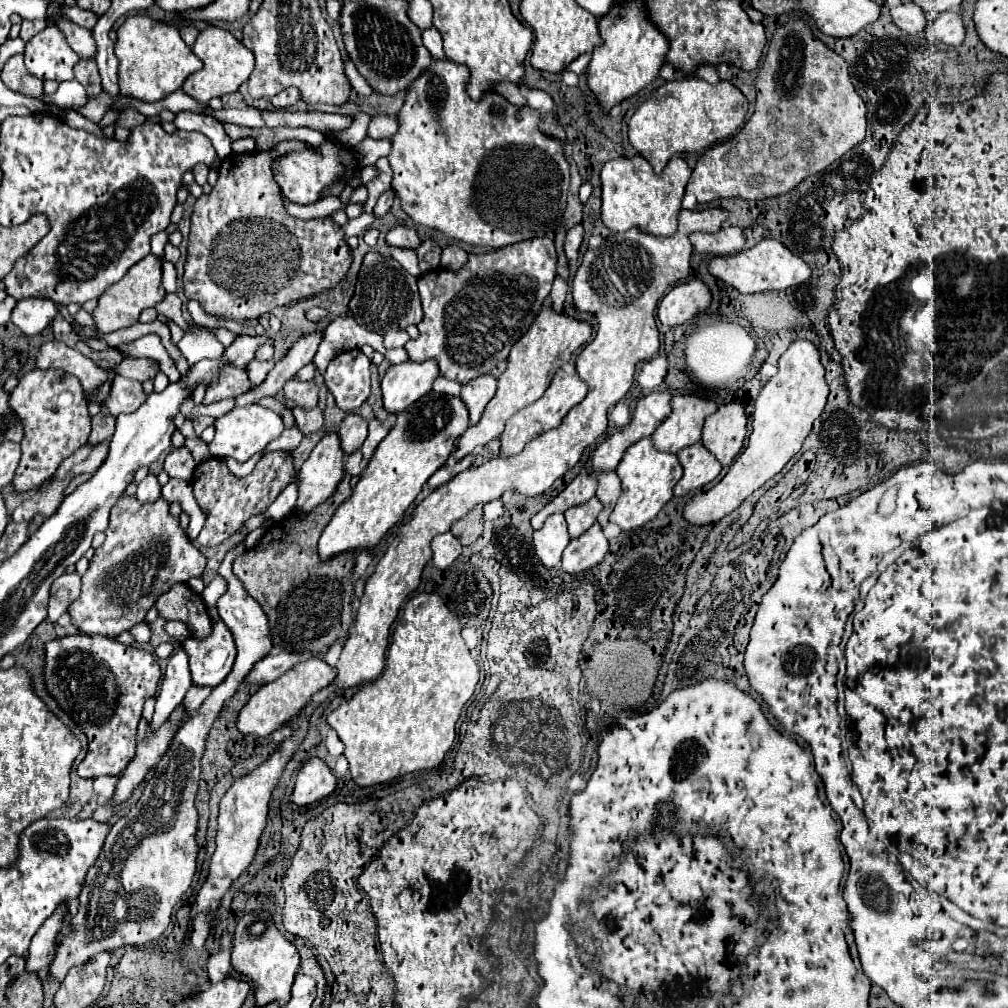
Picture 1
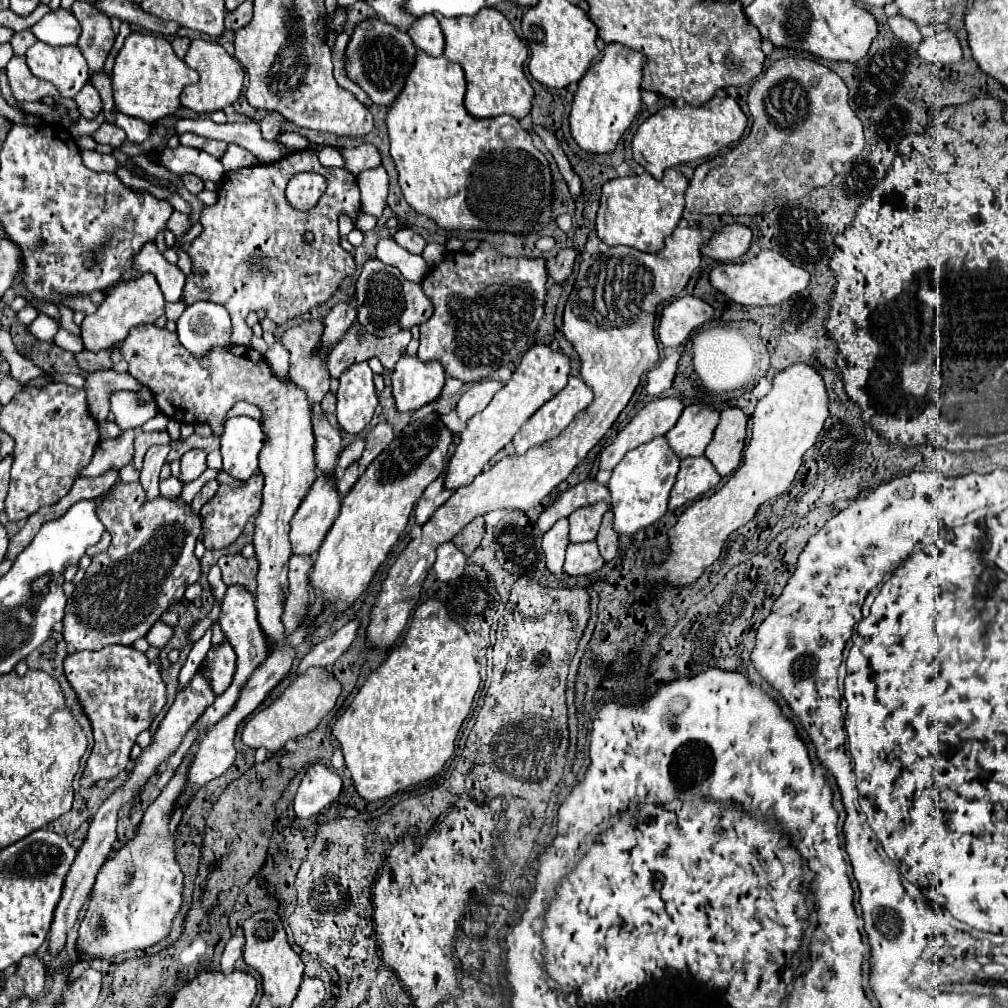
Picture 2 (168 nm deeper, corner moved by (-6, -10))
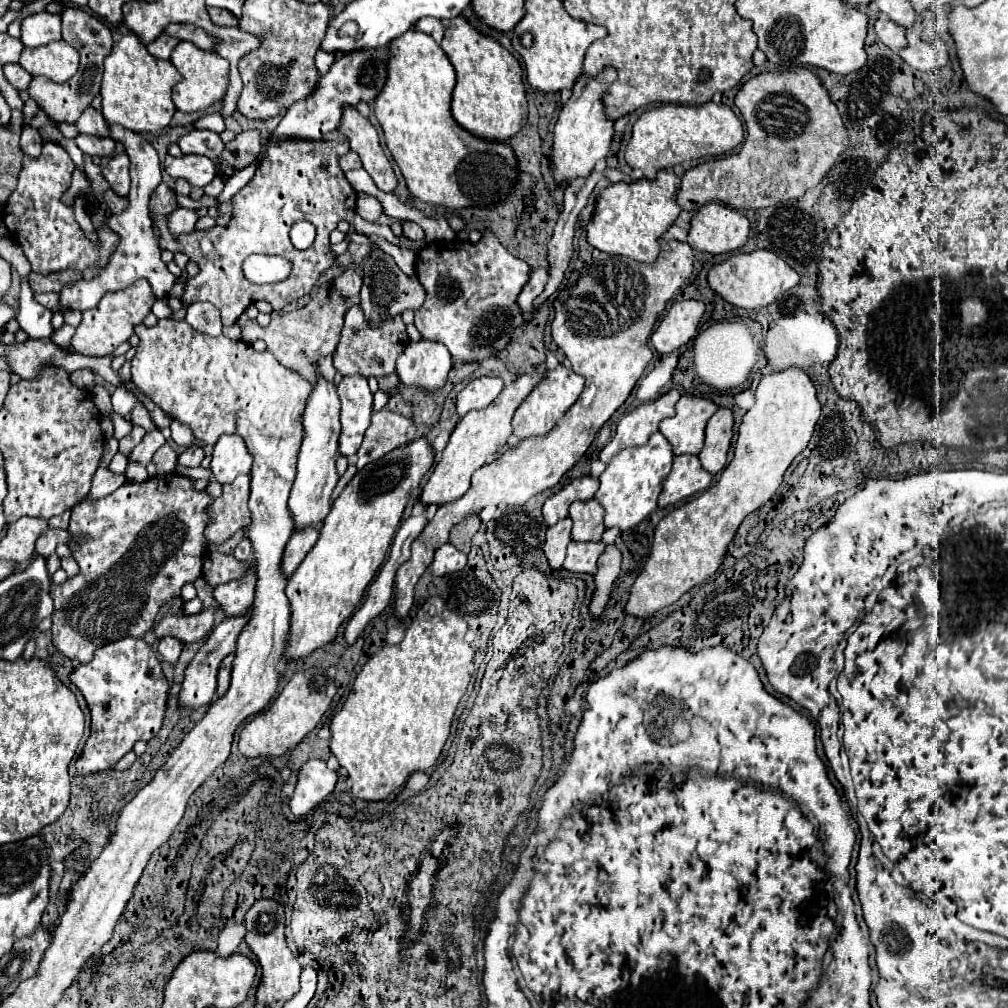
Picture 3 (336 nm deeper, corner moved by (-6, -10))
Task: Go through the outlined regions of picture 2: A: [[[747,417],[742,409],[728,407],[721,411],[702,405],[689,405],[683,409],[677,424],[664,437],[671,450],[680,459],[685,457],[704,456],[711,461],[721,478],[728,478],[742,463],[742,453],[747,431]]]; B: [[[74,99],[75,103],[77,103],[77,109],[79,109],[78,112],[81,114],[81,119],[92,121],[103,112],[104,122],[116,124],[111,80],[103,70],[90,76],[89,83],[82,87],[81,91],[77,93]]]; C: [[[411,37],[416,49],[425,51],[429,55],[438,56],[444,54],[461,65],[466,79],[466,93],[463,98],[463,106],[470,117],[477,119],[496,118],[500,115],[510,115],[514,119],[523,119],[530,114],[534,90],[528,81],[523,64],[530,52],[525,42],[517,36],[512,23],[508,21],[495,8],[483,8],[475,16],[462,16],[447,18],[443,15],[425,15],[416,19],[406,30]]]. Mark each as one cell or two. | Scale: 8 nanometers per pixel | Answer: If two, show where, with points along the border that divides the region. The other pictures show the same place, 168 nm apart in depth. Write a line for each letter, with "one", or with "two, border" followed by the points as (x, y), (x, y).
A: two, border (720, 413), (712, 438), (704, 449), (704, 455)
B: two, border (89, 83), (97, 89), (102, 111)
C: two, border (436, 15), (435, 18), (439, 23), (445, 41), (444, 53)

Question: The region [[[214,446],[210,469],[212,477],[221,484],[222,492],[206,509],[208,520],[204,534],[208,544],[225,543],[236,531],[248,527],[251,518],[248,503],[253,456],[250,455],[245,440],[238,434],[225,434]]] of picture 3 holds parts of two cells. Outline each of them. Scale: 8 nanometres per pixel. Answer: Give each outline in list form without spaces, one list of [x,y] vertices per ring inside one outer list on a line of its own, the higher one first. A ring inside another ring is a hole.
[[[222,435],[214,446],[210,469],[213,472],[212,477],[221,486],[234,483],[238,475],[250,474],[253,456],[250,455],[241,435]]]
[[[251,474],[238,475],[234,483],[223,485],[221,496],[208,505],[204,530],[208,544],[225,543],[236,531],[249,526],[250,479]]]

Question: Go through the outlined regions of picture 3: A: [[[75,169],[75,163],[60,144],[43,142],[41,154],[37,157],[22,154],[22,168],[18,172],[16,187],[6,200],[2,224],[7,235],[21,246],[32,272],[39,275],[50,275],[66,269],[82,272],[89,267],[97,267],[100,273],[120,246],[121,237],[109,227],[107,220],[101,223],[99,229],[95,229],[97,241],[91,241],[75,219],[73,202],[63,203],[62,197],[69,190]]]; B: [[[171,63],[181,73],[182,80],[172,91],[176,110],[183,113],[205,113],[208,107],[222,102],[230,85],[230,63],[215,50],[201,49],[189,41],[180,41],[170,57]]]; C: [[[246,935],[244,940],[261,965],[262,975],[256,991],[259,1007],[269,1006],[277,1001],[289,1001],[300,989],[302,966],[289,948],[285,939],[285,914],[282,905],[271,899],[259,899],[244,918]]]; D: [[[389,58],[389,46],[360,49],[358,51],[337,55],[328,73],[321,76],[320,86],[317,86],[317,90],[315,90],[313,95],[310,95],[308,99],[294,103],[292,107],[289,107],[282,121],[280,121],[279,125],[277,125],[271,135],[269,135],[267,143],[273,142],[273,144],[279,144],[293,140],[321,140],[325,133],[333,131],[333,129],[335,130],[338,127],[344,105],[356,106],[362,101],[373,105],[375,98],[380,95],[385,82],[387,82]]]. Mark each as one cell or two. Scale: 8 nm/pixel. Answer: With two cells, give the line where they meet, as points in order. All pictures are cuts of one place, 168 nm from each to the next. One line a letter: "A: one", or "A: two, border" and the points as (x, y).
A: one
B: one
C: one
D: one

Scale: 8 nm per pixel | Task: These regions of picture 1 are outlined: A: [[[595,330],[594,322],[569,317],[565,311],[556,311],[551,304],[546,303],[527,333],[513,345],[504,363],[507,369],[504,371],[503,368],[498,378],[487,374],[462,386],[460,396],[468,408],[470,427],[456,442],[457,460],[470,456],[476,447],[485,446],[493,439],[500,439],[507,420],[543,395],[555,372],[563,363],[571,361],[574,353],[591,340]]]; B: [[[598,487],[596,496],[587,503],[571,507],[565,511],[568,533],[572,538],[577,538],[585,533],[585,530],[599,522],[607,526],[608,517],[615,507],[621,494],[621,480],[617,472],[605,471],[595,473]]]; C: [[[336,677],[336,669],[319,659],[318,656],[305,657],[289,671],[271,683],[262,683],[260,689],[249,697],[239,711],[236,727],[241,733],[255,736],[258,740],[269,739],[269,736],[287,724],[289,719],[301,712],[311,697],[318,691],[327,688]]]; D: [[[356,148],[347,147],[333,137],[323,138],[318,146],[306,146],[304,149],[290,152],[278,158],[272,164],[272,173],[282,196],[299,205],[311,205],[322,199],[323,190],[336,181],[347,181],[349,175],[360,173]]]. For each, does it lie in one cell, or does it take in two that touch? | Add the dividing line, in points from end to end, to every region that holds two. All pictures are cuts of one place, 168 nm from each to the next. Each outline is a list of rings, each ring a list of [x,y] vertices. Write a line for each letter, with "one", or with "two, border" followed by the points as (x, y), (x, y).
A: two, border (498, 378), (496, 390), (484, 407), (479, 420), (470, 426)
B: two, border (596, 496), (603, 506), (597, 514), (598, 521)
C: one
D: one

